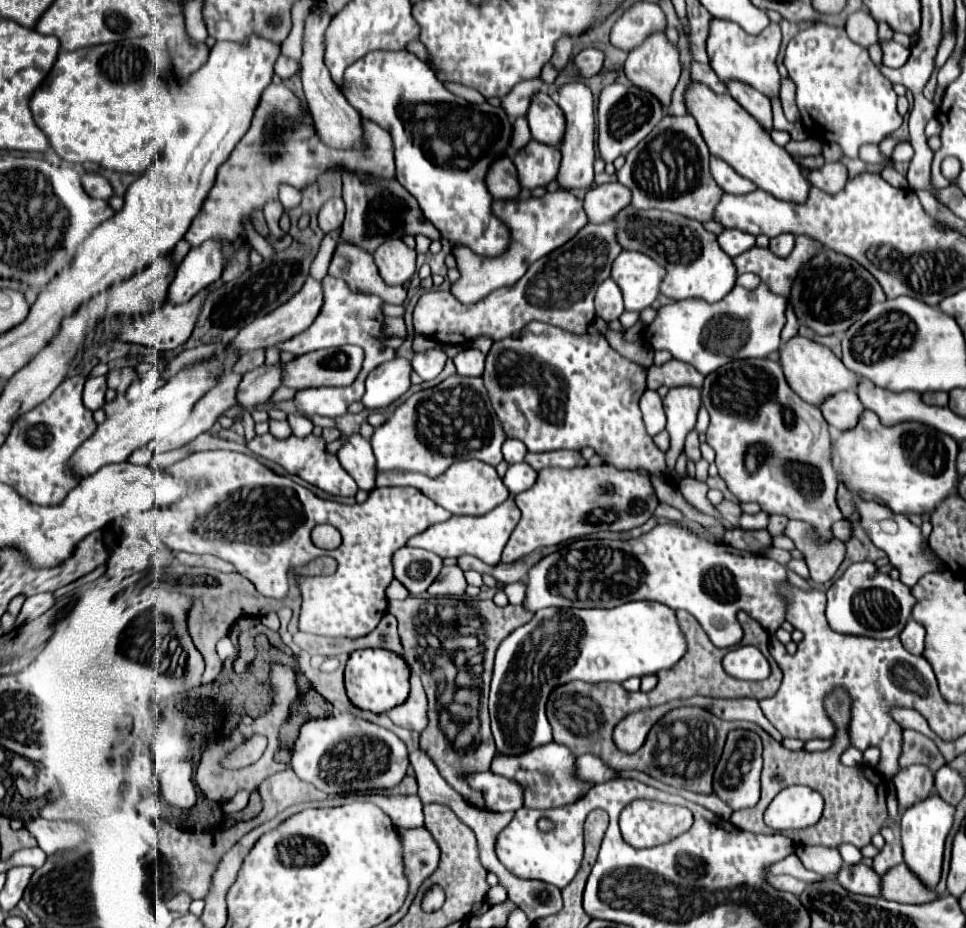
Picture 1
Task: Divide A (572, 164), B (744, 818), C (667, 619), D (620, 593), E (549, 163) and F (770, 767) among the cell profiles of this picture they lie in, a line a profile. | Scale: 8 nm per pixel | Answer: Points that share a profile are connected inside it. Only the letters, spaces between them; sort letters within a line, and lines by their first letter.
A
B F
C
D
E

